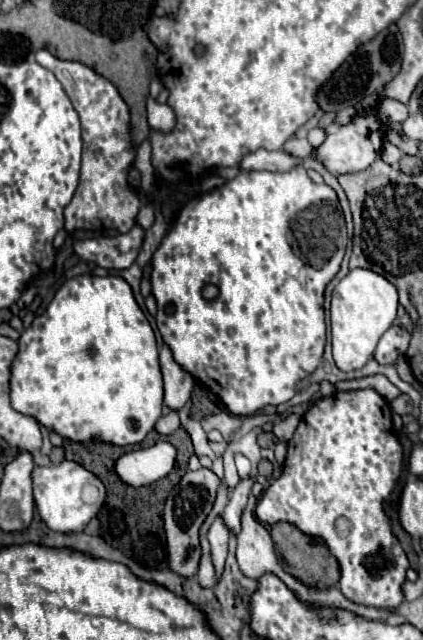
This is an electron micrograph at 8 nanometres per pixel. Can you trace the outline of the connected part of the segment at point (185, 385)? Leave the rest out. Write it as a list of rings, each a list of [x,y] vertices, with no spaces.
[[[167,344],[159,348],[159,358],[161,358],[163,380],[165,380],[165,404],[173,410],[181,410],[191,396],[195,378],[173,360]]]

